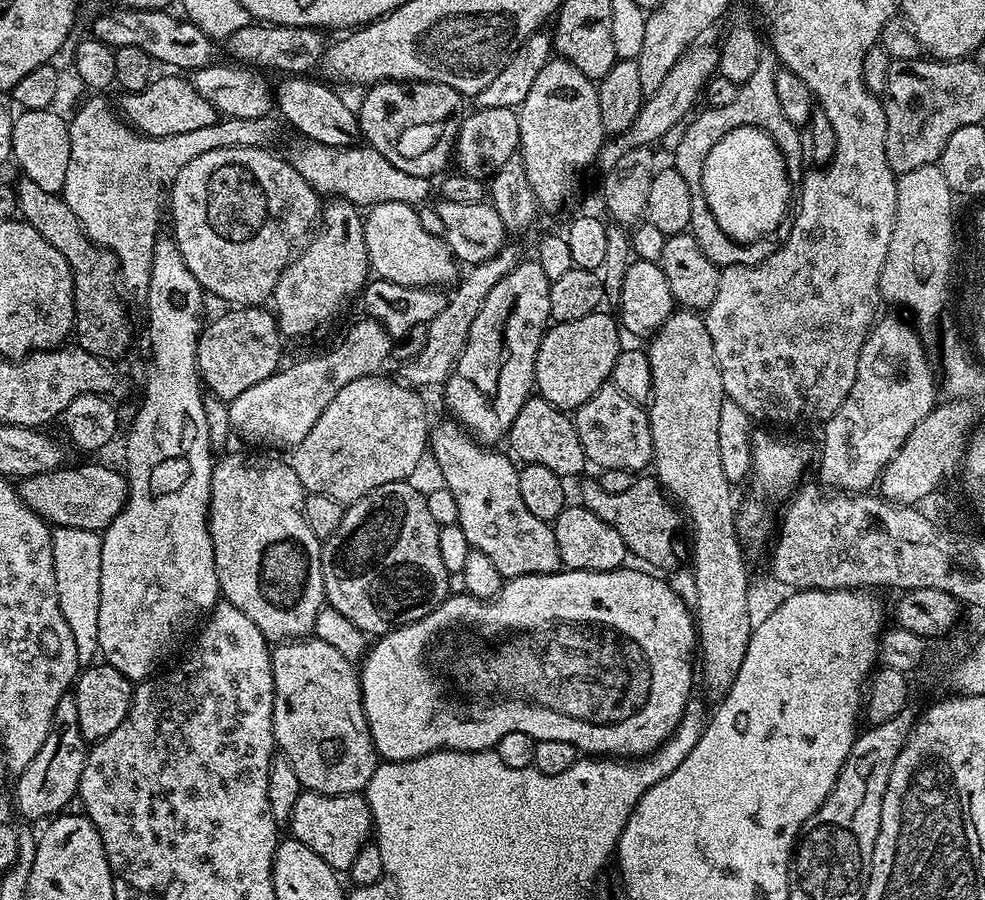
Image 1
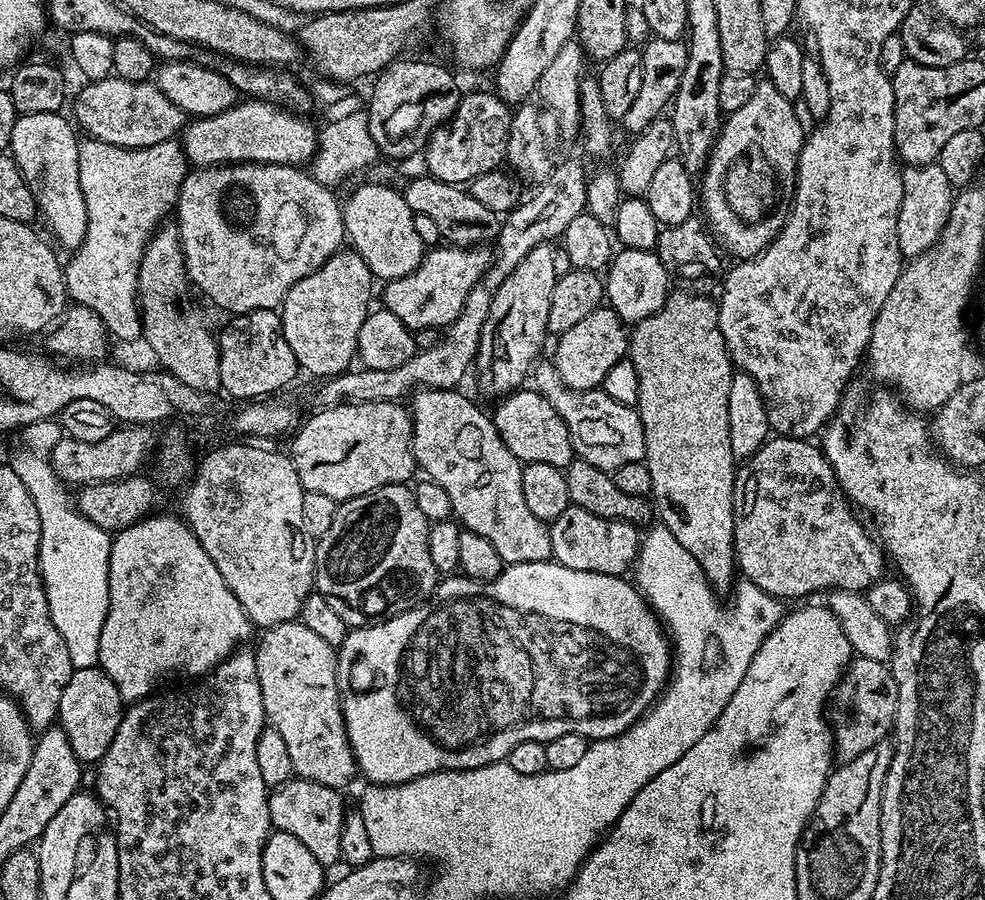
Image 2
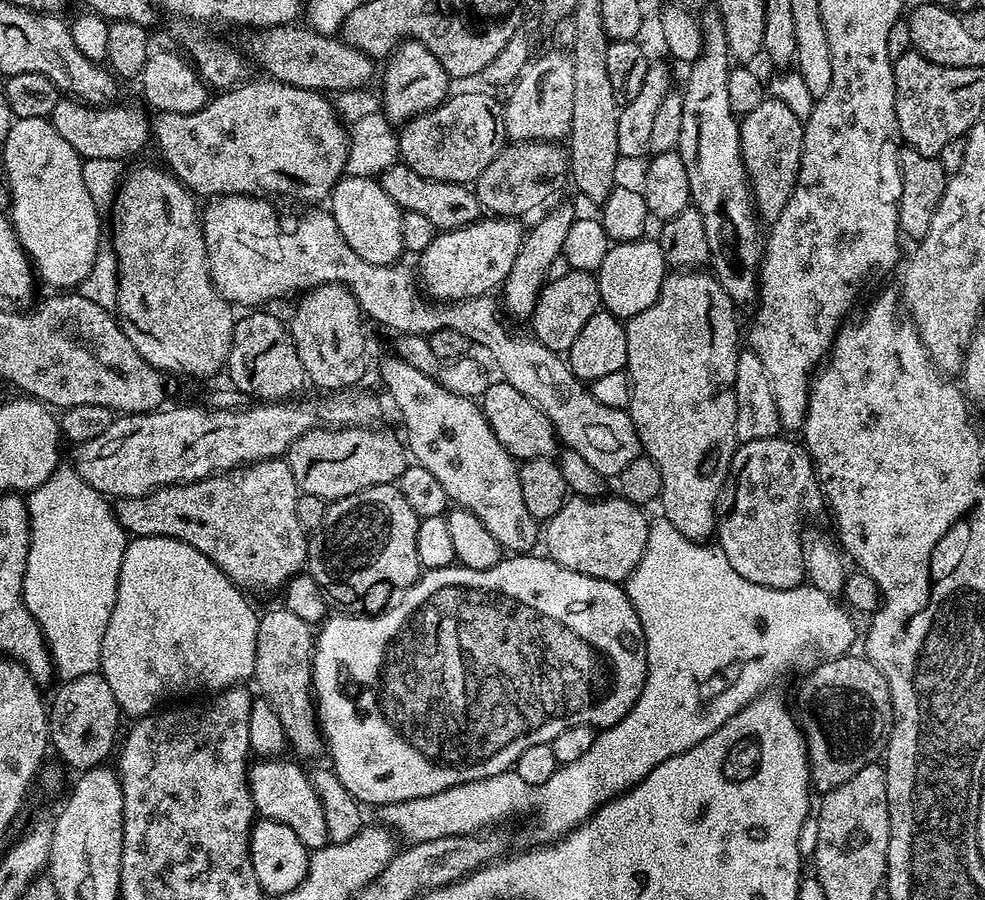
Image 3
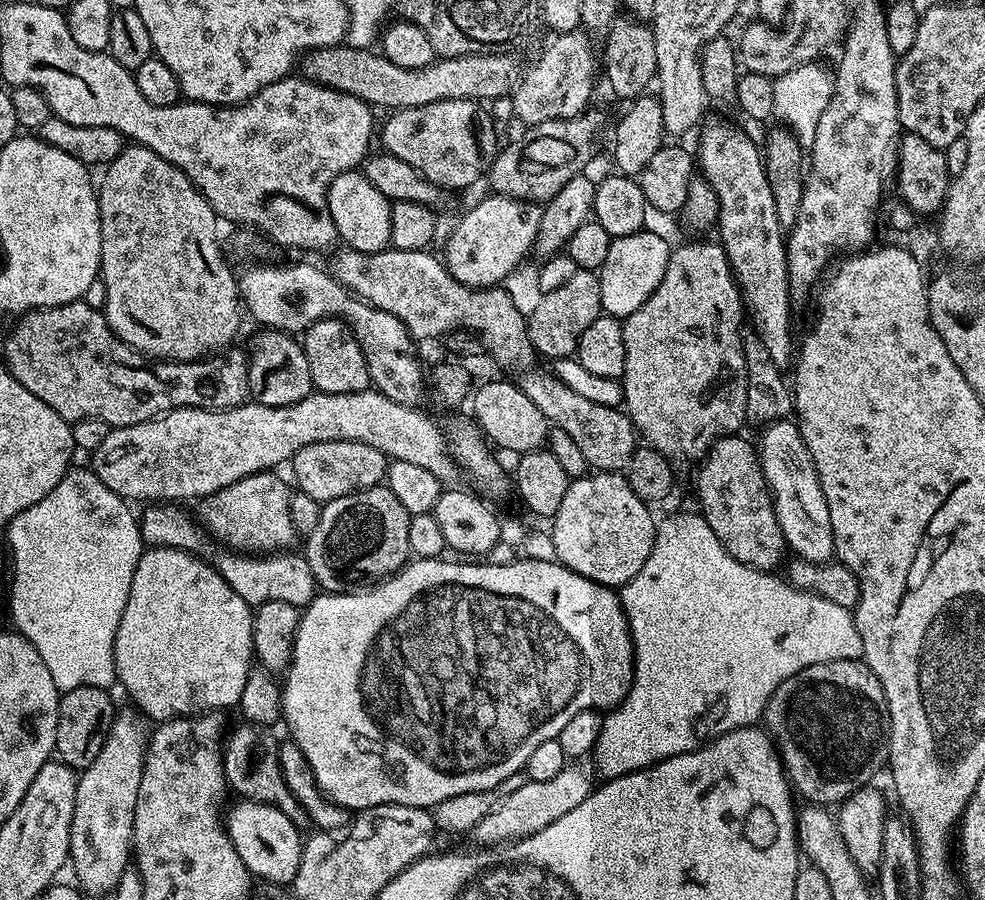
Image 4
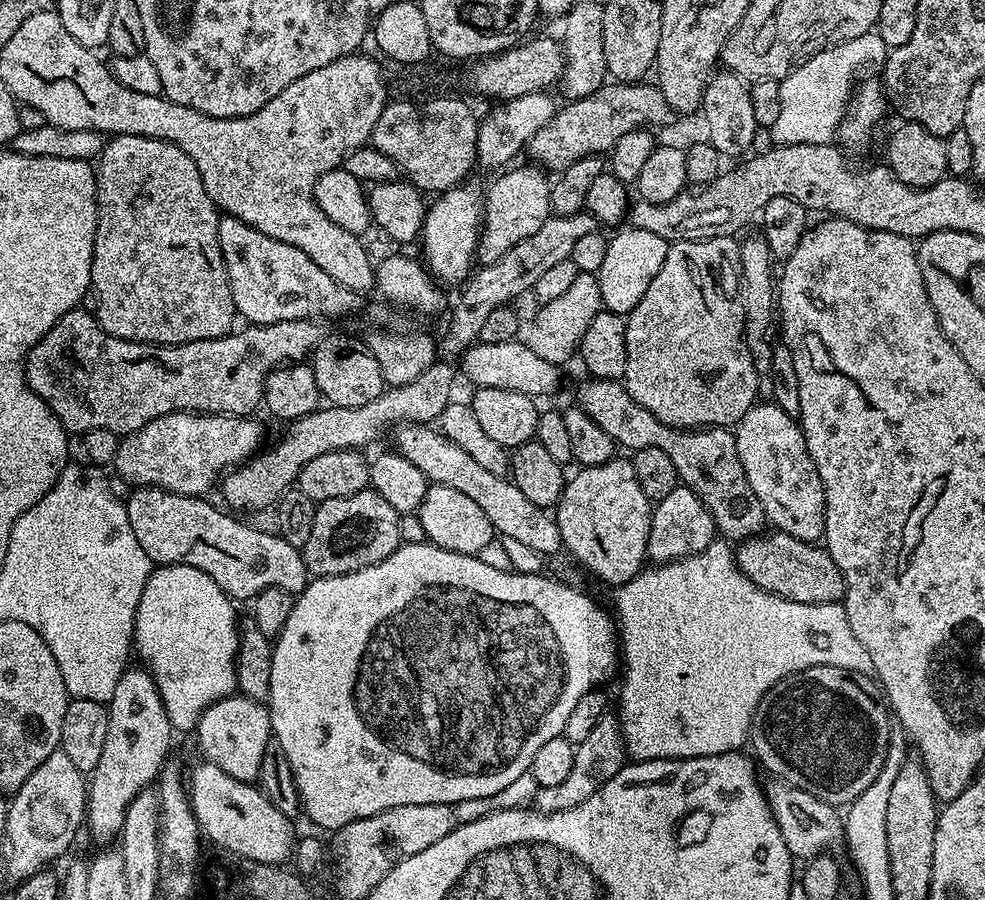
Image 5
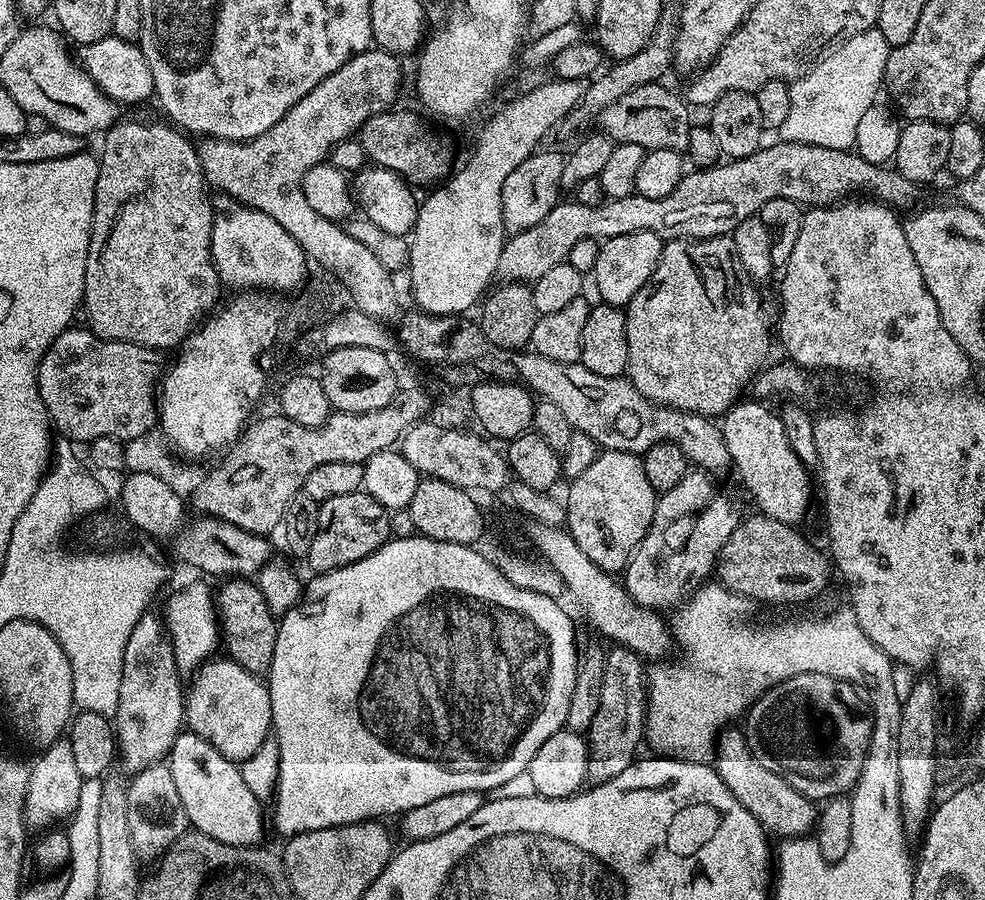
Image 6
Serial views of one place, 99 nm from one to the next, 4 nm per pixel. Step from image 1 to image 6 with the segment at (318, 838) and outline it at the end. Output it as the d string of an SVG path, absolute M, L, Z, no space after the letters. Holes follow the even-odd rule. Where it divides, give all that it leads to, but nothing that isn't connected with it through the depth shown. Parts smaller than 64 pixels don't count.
M227 658L207 660L194 674L196 680L186 692L184 718L194 734L206 738L218 754L228 760L250 758L272 732L272 707L268 685L261 677L242 670L238 662Z

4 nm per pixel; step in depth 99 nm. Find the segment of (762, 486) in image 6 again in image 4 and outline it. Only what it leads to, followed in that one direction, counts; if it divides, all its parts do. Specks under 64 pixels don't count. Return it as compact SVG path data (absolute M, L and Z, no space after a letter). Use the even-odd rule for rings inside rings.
M791 419L775 420L767 425L758 439L758 455L764 480L772 494L772 508L776 511L776 521L784 535L785 545L793 548L801 560L829 563L836 547L832 539L834 530L830 526L830 506L826 506L826 494L818 482L810 450L800 433L799 423Z

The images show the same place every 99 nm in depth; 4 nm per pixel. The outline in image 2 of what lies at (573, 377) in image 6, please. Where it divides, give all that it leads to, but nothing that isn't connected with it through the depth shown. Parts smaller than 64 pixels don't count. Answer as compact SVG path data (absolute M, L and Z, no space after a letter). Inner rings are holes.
M773 435L736 470L732 513L739 575L781 602L795 596L812 596L815 592L824 594L829 590L863 593L886 576L883 547L873 533L871 536L860 525L861 517L840 488L830 462L812 443L811 439L795 440L789 436Z

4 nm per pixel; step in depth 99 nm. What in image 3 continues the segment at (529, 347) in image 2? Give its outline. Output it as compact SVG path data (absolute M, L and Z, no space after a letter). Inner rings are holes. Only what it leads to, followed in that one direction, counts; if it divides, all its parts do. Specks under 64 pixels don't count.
M560 204L557 208L551 208L549 207L543 213L545 216L533 228L529 227L525 231L524 241L518 250L518 258L514 258L514 266L510 266L510 274L504 279L502 308L509 317L511 317L510 315L517 316L518 319L524 321L531 317L540 297L540 291L543 290L548 280L550 262L562 255L564 243L566 242L566 233L570 231L570 226L578 218L578 212L575 212L568 204Z

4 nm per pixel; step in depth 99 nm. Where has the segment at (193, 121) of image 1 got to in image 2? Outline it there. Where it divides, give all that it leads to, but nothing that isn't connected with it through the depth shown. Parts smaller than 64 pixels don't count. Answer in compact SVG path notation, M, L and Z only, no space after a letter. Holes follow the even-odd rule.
M115 74L107 76L105 80L88 82L71 104L73 112L71 115L79 131L85 137L110 143L111 146L124 148L155 146L173 139L186 123L184 112L178 110L178 106L174 106L170 98L162 94L162 90L158 90L156 83L135 84L126 82Z

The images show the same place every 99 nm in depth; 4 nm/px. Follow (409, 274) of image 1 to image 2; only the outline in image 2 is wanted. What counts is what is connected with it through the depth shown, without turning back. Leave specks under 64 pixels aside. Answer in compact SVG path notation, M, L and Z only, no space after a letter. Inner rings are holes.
M364 184L343 201L344 230L349 245L366 262L377 281L397 280L414 271L422 262L426 245L414 234L414 214L406 206L403 191L382 184Z

